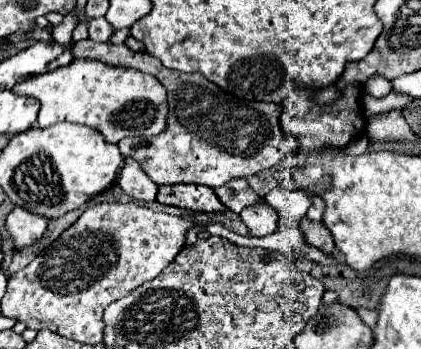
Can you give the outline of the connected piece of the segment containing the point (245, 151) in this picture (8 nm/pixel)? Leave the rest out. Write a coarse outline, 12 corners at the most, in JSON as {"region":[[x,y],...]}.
{"region":[[74,45],[154,75],[168,129],[125,137],[158,185],[222,187],[296,153],[280,107],[126,45]]}

